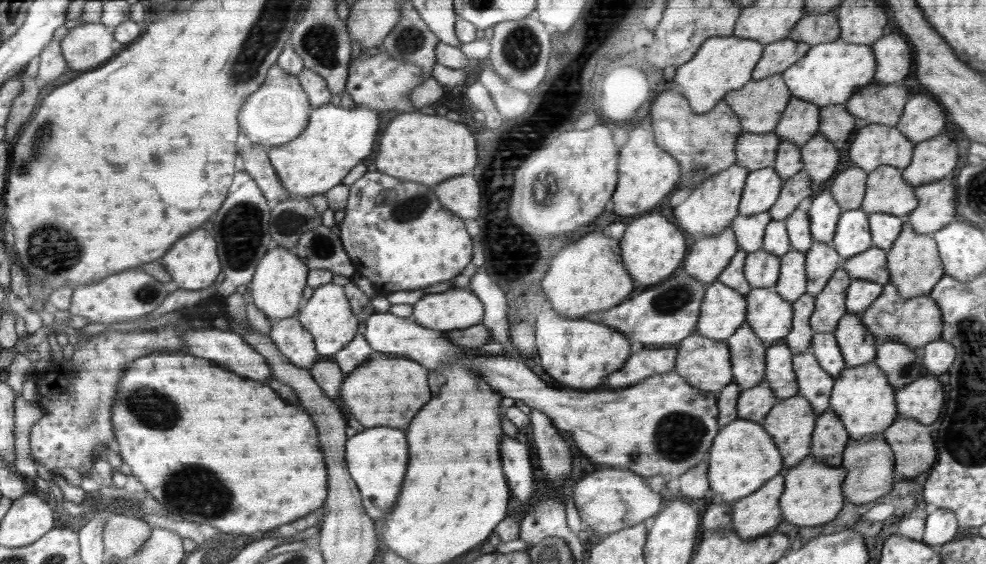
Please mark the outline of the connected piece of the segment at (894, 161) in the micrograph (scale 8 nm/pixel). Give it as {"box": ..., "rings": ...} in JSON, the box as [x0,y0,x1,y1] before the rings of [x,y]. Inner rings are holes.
{"box":[849,124,916,173],"rings":[[[870,124],[855,131],[856,137],[849,149],[849,158],[853,166],[865,169],[867,173],[876,168],[890,165],[903,170],[912,163],[913,151],[916,144],[896,127],[888,127],[882,124]]]}

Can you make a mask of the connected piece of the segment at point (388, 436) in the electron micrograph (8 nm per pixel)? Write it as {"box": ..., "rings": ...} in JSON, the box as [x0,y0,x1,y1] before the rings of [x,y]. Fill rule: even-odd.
{"box":[346,428,408,520],"rings":[[[364,428],[349,438],[346,443],[346,456],[353,479],[361,489],[362,504],[365,511],[370,513],[374,520],[388,518],[398,500],[402,480],[406,474],[408,460],[408,446],[406,436],[402,430],[396,428]]]}

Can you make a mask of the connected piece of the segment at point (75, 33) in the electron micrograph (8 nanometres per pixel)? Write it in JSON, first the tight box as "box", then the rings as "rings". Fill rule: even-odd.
{"box":[60,23,114,70],"rings":[[[102,23],[78,25],[60,43],[63,59],[72,70],[96,68],[114,54],[112,30],[106,32]]]}

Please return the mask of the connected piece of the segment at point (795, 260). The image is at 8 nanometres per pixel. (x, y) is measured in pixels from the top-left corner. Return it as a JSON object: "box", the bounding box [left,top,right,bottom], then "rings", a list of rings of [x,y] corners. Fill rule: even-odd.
{"box":[775,250,806,303],"rings":[[[791,250],[781,256],[781,276],[775,284],[777,292],[793,303],[806,293],[805,252]]]}

